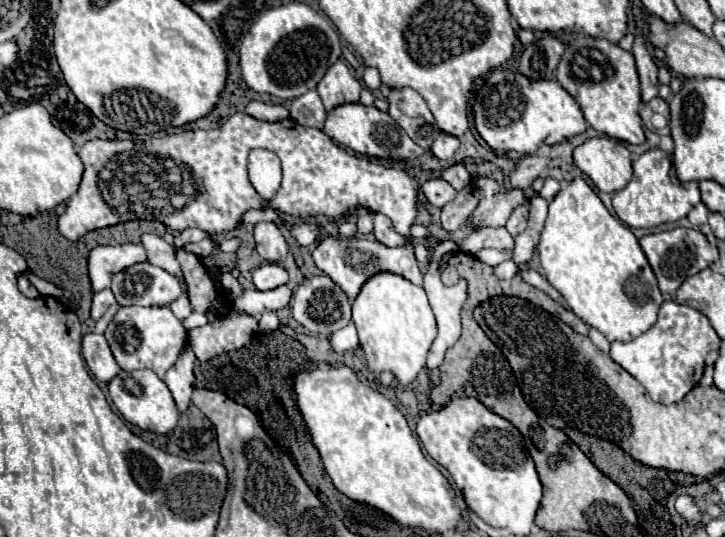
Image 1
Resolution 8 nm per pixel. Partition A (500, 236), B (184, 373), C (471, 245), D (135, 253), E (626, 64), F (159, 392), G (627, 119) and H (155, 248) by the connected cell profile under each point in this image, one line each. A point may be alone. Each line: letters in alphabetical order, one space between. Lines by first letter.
A C
B
D
E G
F
H

